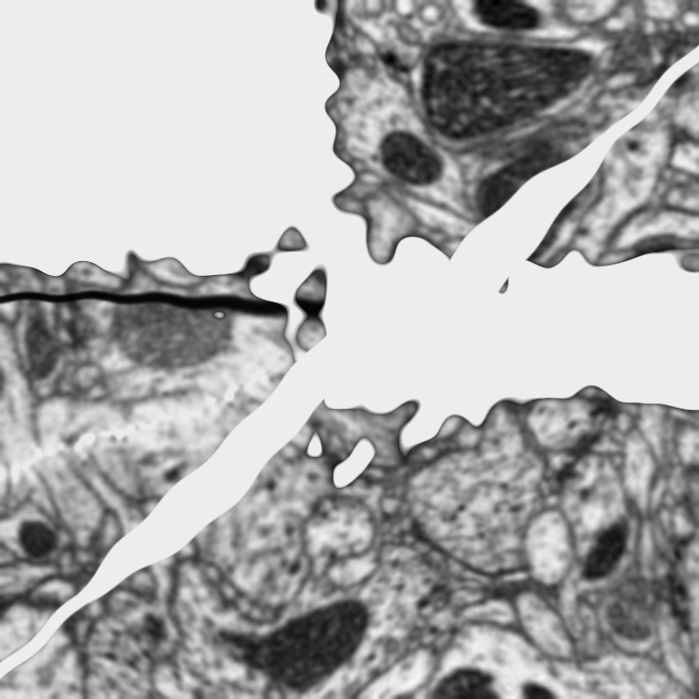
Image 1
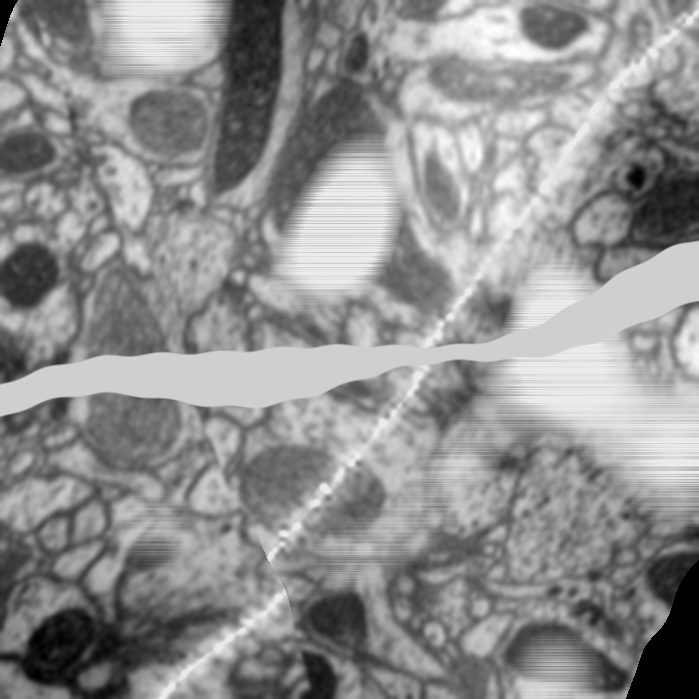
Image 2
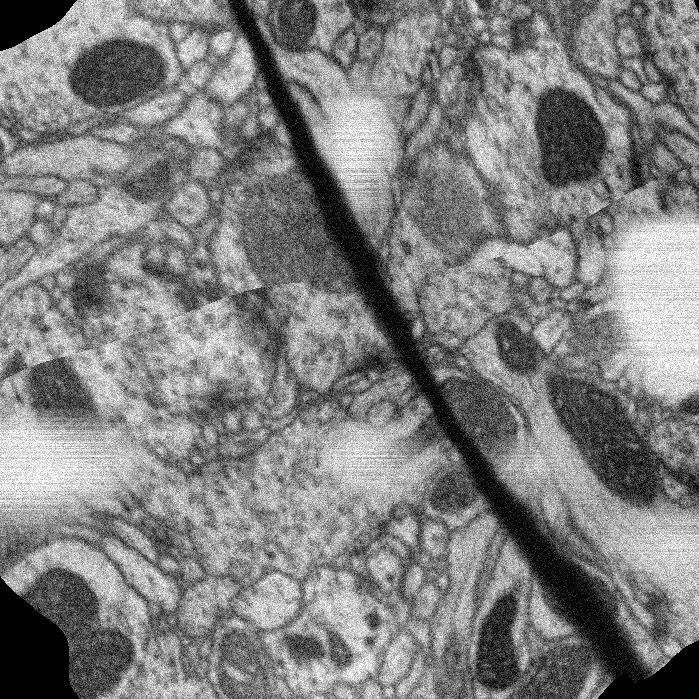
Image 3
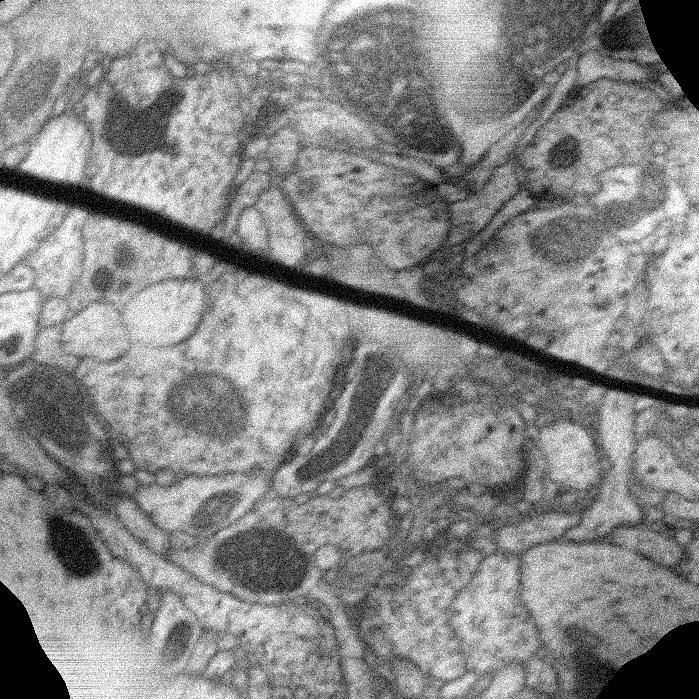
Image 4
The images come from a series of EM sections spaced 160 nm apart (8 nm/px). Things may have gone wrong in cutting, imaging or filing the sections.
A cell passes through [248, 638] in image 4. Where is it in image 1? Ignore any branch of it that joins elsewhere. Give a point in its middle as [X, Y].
[344, 645]

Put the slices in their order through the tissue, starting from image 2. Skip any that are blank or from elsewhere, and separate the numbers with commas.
2, 3, 1, 4

